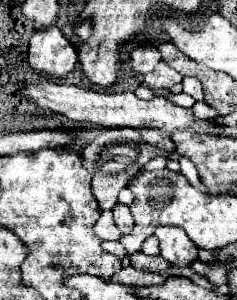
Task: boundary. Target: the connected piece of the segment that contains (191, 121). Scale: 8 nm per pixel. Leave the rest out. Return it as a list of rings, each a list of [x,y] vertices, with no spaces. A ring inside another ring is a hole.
[[[36,84],[32,88],[32,100],[42,108],[50,112],[64,114],[72,122],[88,124],[88,126],[106,126],[106,128],[116,128],[116,126],[130,126],[130,128],[164,128],[168,134],[174,130],[190,130],[190,132],[200,132],[200,134],[220,134],[220,128],[214,126],[208,120],[196,120],[190,110],[180,108],[172,102],[168,102],[164,96],[154,96],[152,100],[140,100],[132,92],[94,92],[86,90],[80,86],[68,86],[68,84]]]

